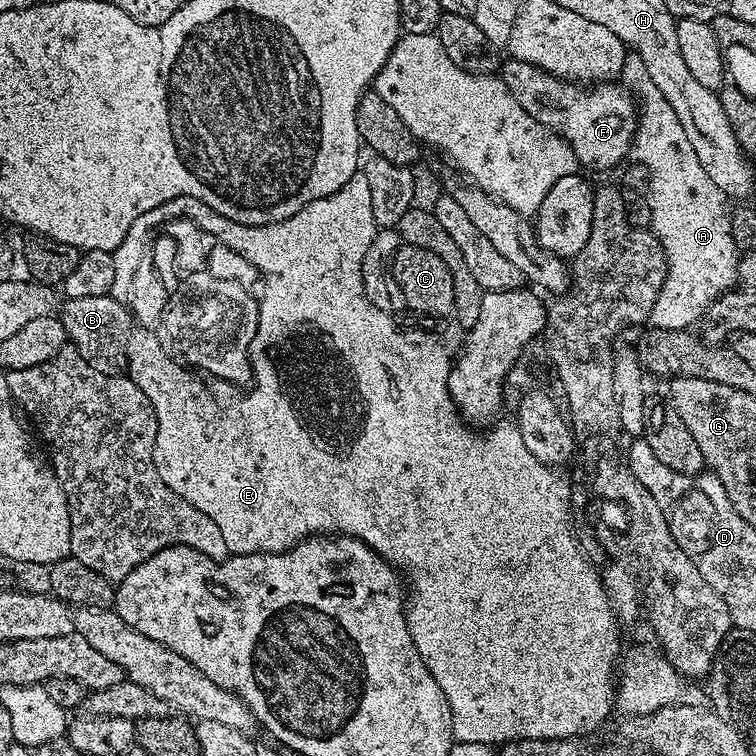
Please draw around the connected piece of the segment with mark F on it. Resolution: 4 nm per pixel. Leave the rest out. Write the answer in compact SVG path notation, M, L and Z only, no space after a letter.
M513 58L503 65L502 79L515 91L518 106L522 106L534 122L562 137L570 150L574 150L581 169L597 168L604 172L629 159L636 138L638 104L627 88L616 82L585 87L583 83L564 80L530 62Z

